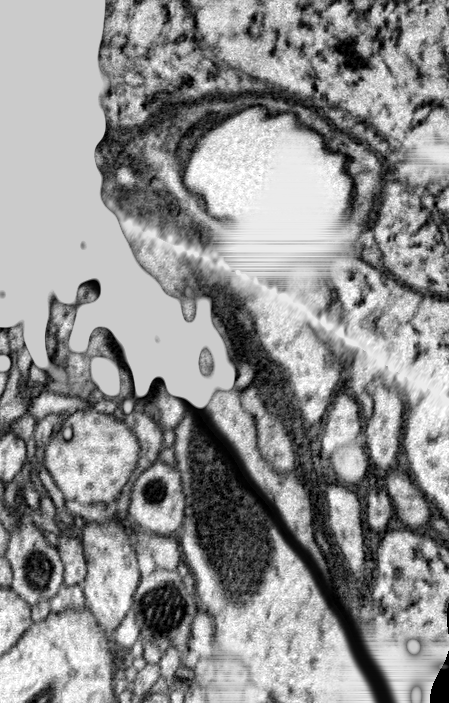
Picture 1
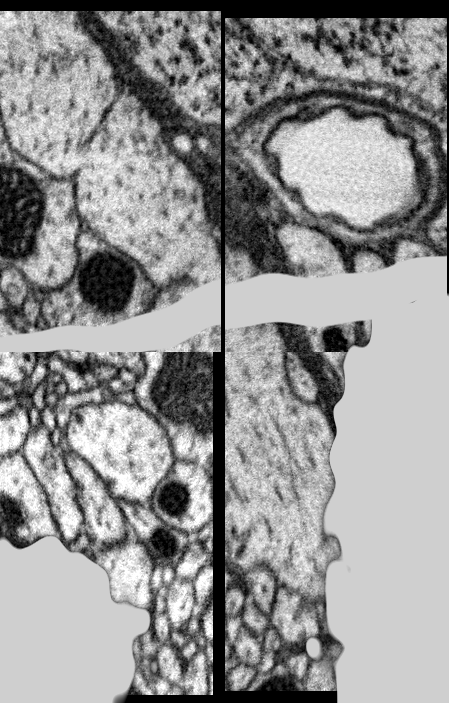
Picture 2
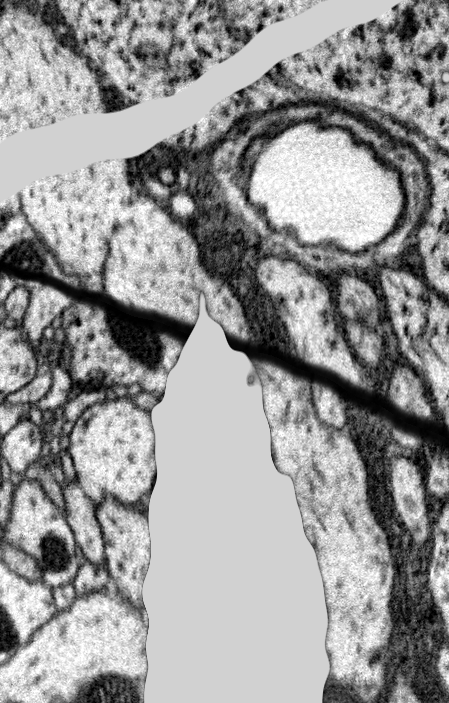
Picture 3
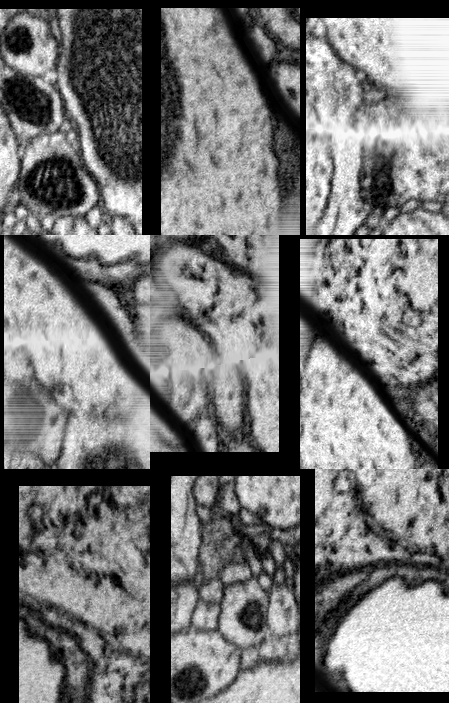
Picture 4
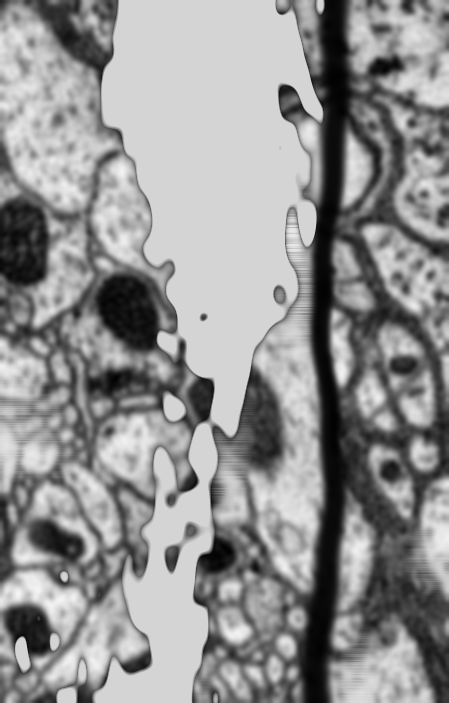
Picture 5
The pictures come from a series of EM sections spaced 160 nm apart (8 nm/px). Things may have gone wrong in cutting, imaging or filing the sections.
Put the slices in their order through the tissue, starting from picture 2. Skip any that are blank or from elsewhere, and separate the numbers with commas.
2, 5, 3, 1, 4

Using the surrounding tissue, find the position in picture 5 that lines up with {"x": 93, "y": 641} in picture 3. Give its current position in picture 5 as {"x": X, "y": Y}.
{"x": 120, "y": 636}

